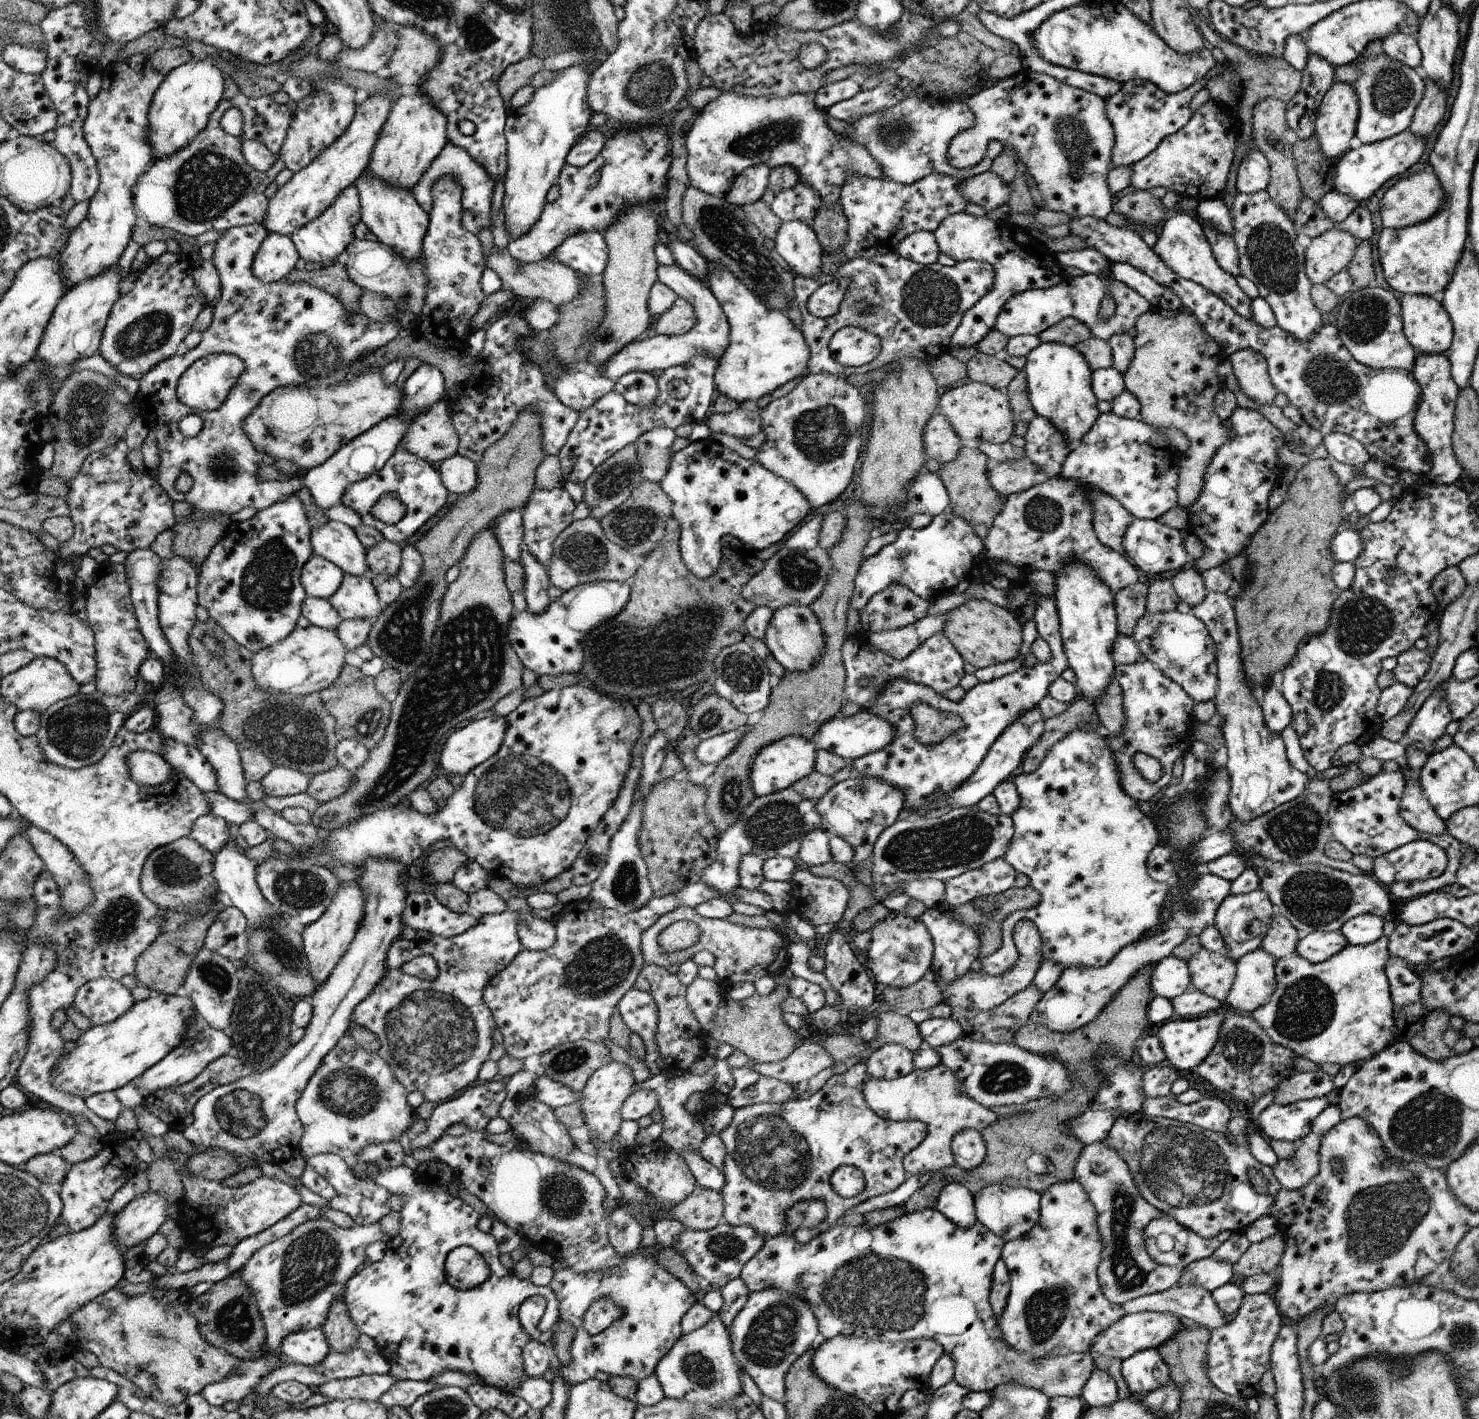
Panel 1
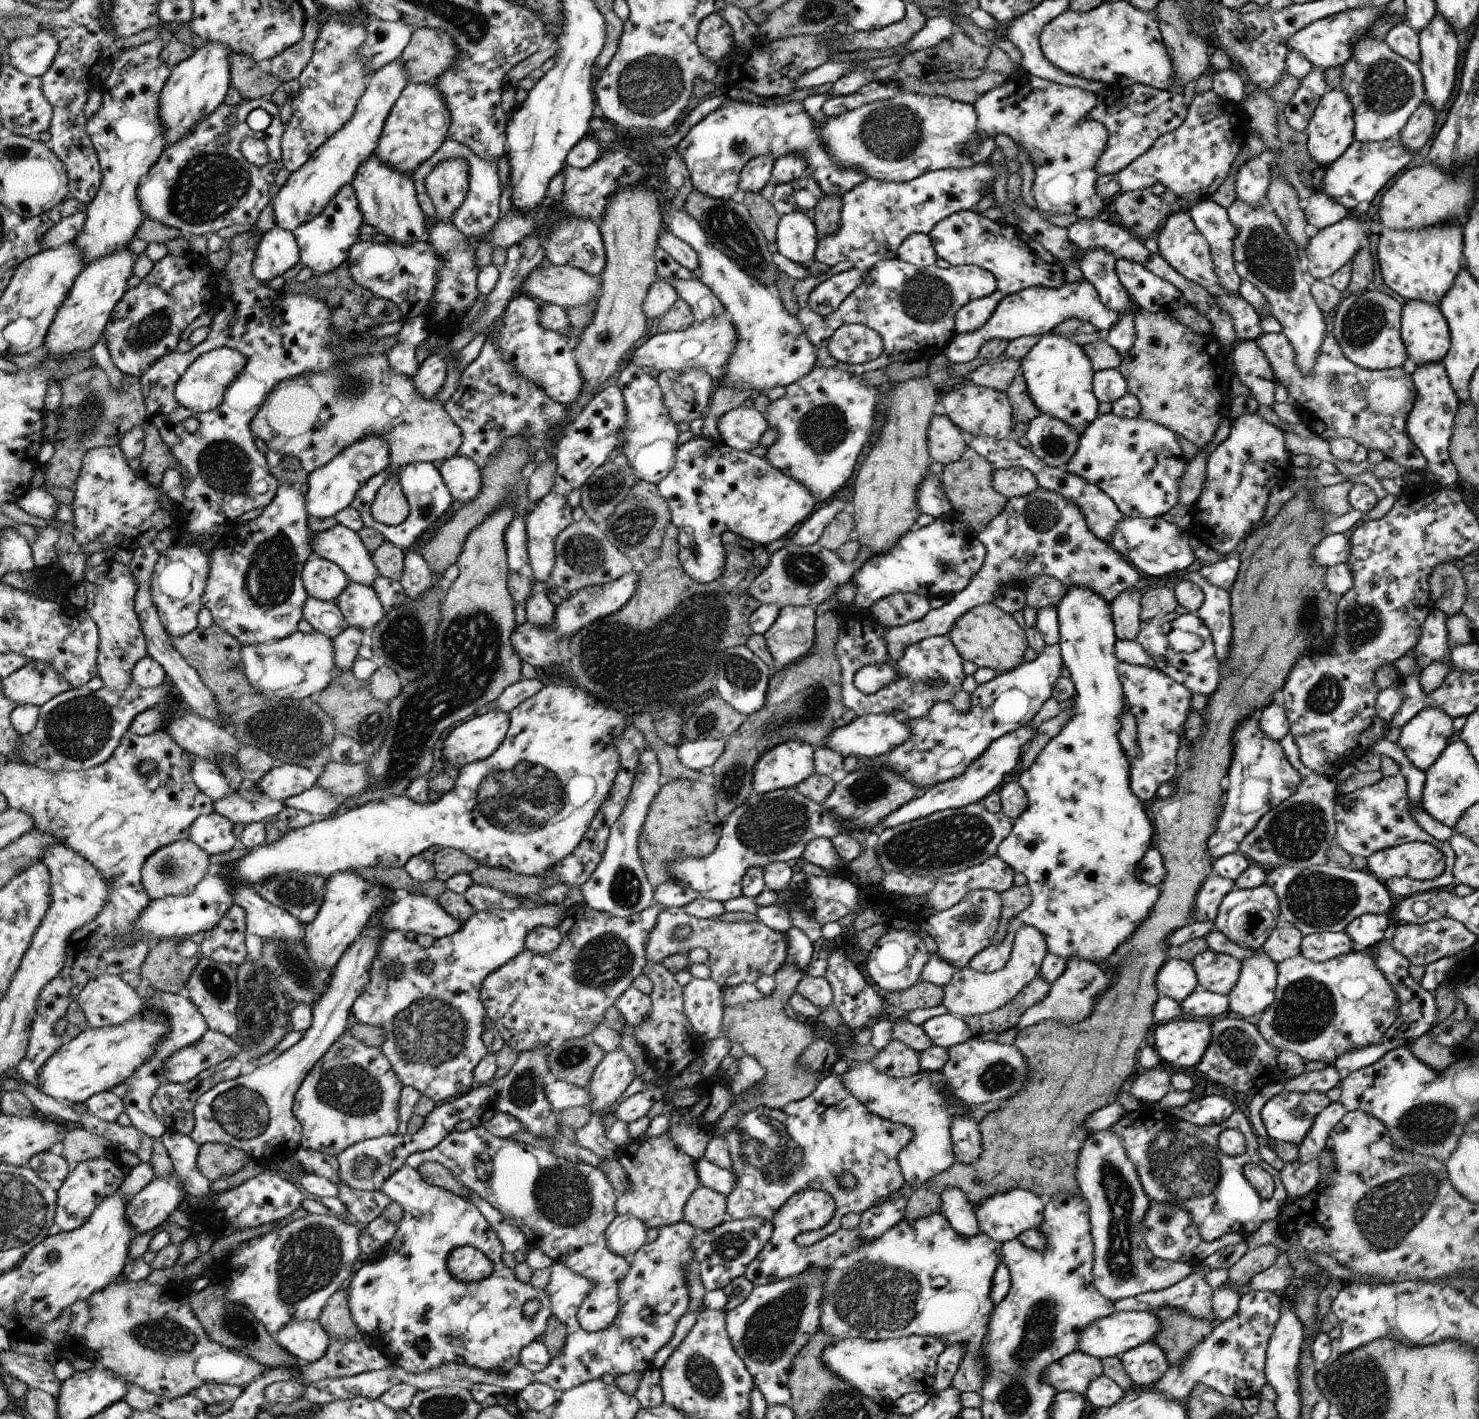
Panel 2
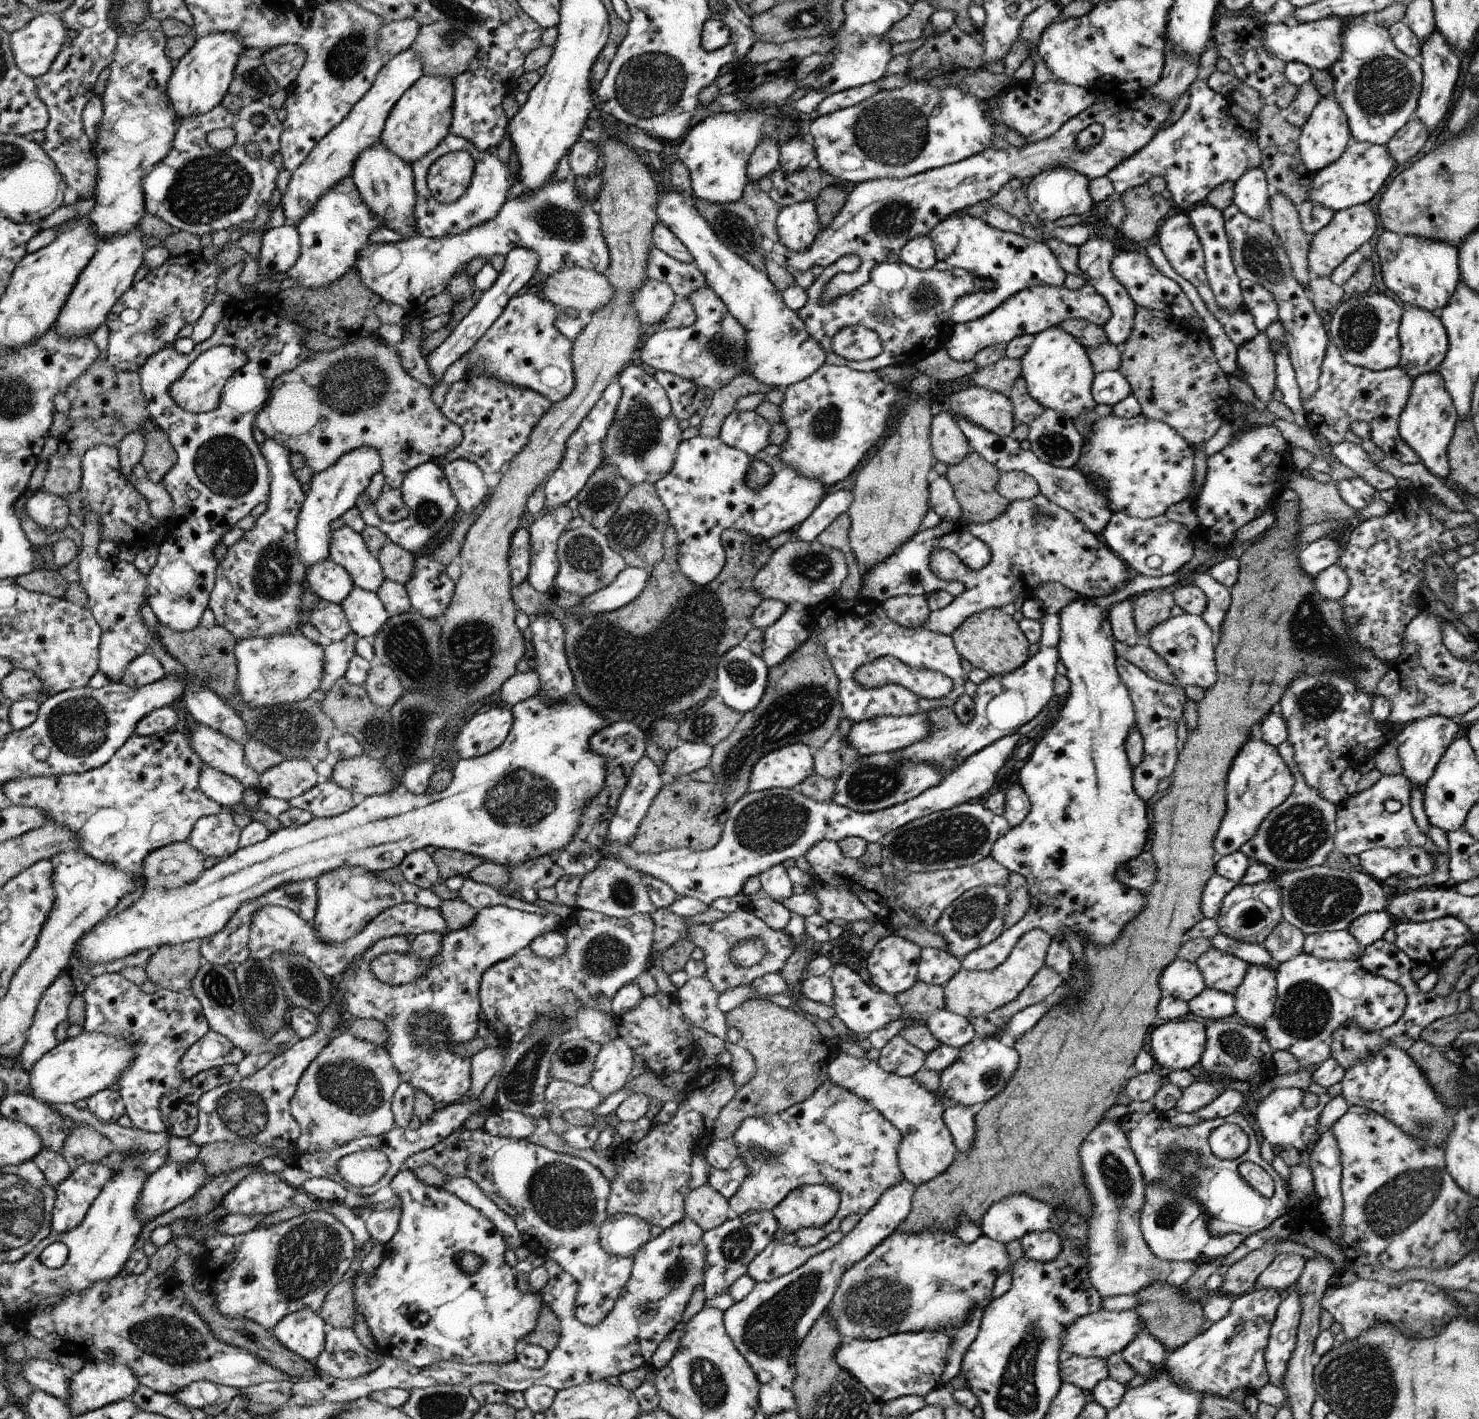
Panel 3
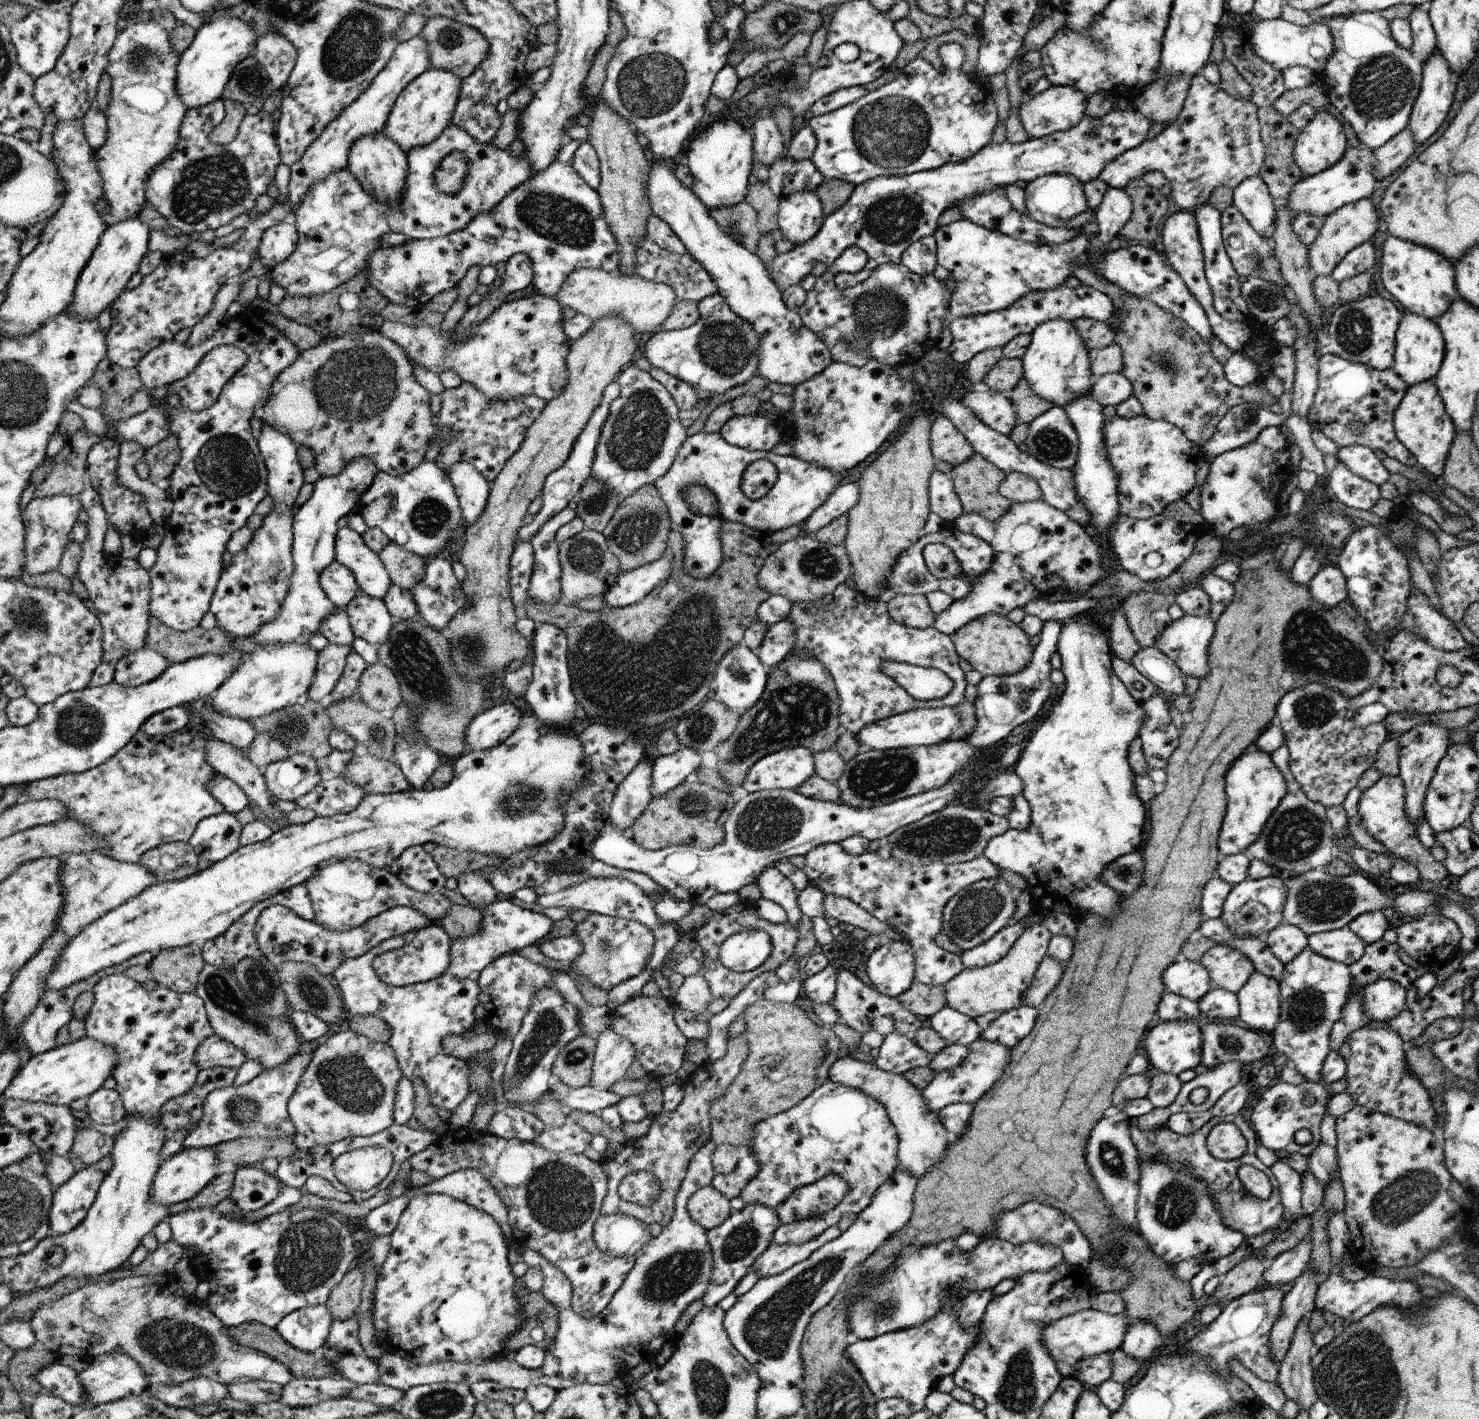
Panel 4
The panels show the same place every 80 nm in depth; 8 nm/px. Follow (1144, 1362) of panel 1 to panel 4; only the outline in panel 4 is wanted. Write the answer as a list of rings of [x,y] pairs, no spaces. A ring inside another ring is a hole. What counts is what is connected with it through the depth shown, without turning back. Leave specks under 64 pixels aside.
[[[1138,1321],[1136,1324],[1129,1324],[1121,1349],[1140,1364],[1148,1360],[1152,1362],[1158,1357],[1158,1348],[1162,1346],[1164,1339],[1153,1324]]]

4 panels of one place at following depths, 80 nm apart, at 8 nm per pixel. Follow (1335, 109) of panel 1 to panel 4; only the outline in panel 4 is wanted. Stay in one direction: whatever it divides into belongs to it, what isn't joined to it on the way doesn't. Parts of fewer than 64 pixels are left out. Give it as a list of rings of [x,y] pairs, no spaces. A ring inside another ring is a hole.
[[[1317,109],[1318,111],[1312,120],[1299,131],[1294,147],[1295,163],[1304,176],[1312,176],[1334,166],[1342,158],[1348,147],[1345,126],[1328,109]]]

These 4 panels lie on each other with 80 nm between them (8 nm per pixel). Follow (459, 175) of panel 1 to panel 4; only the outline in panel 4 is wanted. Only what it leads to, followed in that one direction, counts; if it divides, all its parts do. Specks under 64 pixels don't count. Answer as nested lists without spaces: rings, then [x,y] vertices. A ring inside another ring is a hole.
[[[451,124],[433,143],[409,151],[409,176],[406,179],[405,195],[398,205],[385,205],[372,196],[370,192],[360,184],[357,177],[348,168],[339,170],[333,175],[327,176],[323,181],[313,186],[313,191],[294,209],[299,239],[295,251],[287,261],[275,266],[269,273],[272,284],[276,283],[286,289],[286,294],[292,296],[320,295],[333,291],[348,279],[352,279],[358,271],[368,266],[368,260],[372,258],[374,251],[380,247],[381,240],[390,233],[402,233],[408,239],[437,239],[449,235],[454,231],[461,231],[472,222],[479,212],[490,212],[509,192],[520,187],[533,175],[532,161],[525,156],[520,158],[510,154],[508,148],[501,150],[492,143],[478,142],[464,129]],[[454,151],[466,153],[469,160],[468,176],[460,191],[455,195],[442,193],[436,186],[436,172],[439,164],[446,156]]]

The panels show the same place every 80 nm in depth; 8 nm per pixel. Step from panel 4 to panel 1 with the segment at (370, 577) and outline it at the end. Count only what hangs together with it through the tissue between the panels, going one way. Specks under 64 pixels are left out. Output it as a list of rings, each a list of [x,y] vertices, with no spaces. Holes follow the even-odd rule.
[[[329,520],[312,529],[314,555],[328,559],[348,575],[369,575],[367,549],[350,525]]]

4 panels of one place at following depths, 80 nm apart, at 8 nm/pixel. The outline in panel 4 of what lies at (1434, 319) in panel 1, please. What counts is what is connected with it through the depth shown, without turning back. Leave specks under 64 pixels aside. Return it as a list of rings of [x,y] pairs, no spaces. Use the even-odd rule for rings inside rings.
[[[1405,311],[1396,331],[1395,339],[1395,362],[1392,368],[1399,377],[1402,377],[1402,380],[1406,381],[1407,386],[1434,379],[1445,355],[1445,340],[1436,321],[1427,319],[1424,315]]]

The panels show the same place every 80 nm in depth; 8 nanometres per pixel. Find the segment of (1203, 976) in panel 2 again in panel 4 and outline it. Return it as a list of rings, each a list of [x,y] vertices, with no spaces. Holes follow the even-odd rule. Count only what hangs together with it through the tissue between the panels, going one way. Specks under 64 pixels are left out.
[[[1215,944],[1207,950],[1200,963],[1209,972],[1216,988],[1233,993],[1237,993],[1255,971],[1245,954],[1224,944]]]

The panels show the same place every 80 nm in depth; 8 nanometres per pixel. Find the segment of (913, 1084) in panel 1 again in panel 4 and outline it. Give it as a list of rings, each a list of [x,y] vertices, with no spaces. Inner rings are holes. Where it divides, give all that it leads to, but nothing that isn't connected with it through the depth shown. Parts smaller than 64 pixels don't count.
[[[844,1052],[833,1064],[829,1079],[835,1083],[846,1085],[855,1089],[862,1089],[871,1097],[877,1098],[886,1108],[889,1119],[897,1127],[900,1137],[900,1149],[897,1151],[899,1165],[902,1171],[913,1174],[920,1180],[925,1174],[933,1172],[933,1168],[945,1159],[950,1140],[949,1132],[941,1123],[939,1111],[929,1107],[923,1092],[914,1087],[904,1075],[886,1072],[878,1068],[875,1062],[856,1060],[852,1055]]]

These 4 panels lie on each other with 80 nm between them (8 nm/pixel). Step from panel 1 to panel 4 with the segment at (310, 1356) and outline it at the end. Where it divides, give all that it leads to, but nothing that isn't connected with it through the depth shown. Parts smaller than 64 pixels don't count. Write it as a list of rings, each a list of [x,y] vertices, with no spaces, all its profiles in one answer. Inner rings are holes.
[[[326,1304],[312,1305],[286,1315],[275,1329],[294,1348],[305,1353],[319,1354],[321,1348],[328,1343],[333,1322]]]

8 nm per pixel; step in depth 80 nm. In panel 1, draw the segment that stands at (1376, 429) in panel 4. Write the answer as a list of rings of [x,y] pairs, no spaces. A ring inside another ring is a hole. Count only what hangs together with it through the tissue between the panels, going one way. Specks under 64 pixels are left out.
[[[1093,216],[1072,219],[1069,222],[1071,234],[1080,236],[1090,248],[1101,252],[1113,263],[1128,263],[1144,274],[1147,274],[1156,283],[1169,288],[1182,301],[1183,306],[1199,320],[1206,332],[1220,345],[1224,356],[1230,356],[1240,349],[1252,349],[1266,357],[1268,374],[1277,392],[1282,392],[1302,413],[1304,422],[1312,428],[1318,429],[1322,434],[1344,433],[1353,436],[1364,445],[1370,458],[1382,460],[1385,467],[1396,468],[1398,471],[1408,470],[1412,474],[1426,476],[1433,465],[1431,450],[1423,443],[1422,437],[1414,428],[1415,414],[1421,398],[1421,386],[1411,371],[1404,369],[1375,369],[1358,362],[1350,351],[1344,346],[1338,336],[1336,325],[1322,324],[1308,339],[1297,339],[1289,332],[1283,331],[1277,324],[1264,328],[1253,318],[1240,316],[1230,305],[1227,305],[1219,296],[1194,281],[1183,279],[1167,267],[1162,259],[1148,246],[1146,242],[1133,230],[1124,226],[1118,228],[1108,222]]]

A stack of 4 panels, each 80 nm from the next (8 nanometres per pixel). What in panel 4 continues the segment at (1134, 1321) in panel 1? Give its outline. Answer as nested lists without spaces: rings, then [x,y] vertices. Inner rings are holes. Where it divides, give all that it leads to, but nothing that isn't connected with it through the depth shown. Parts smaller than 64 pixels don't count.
[[[1092,1308],[1052,1321],[1043,1330],[1042,1342],[1054,1357],[1060,1374],[1066,1379],[1073,1376],[1082,1359],[1102,1353],[1112,1354],[1121,1348],[1129,1324],[1127,1314],[1113,1315]]]

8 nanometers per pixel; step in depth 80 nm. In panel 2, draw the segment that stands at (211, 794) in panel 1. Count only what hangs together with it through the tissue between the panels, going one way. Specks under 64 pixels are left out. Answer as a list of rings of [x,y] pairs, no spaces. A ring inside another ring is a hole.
[[[236,793],[214,801],[214,806],[214,812],[227,818],[232,824],[245,825],[269,819],[285,807],[282,801],[266,796],[260,800],[246,801]]]

